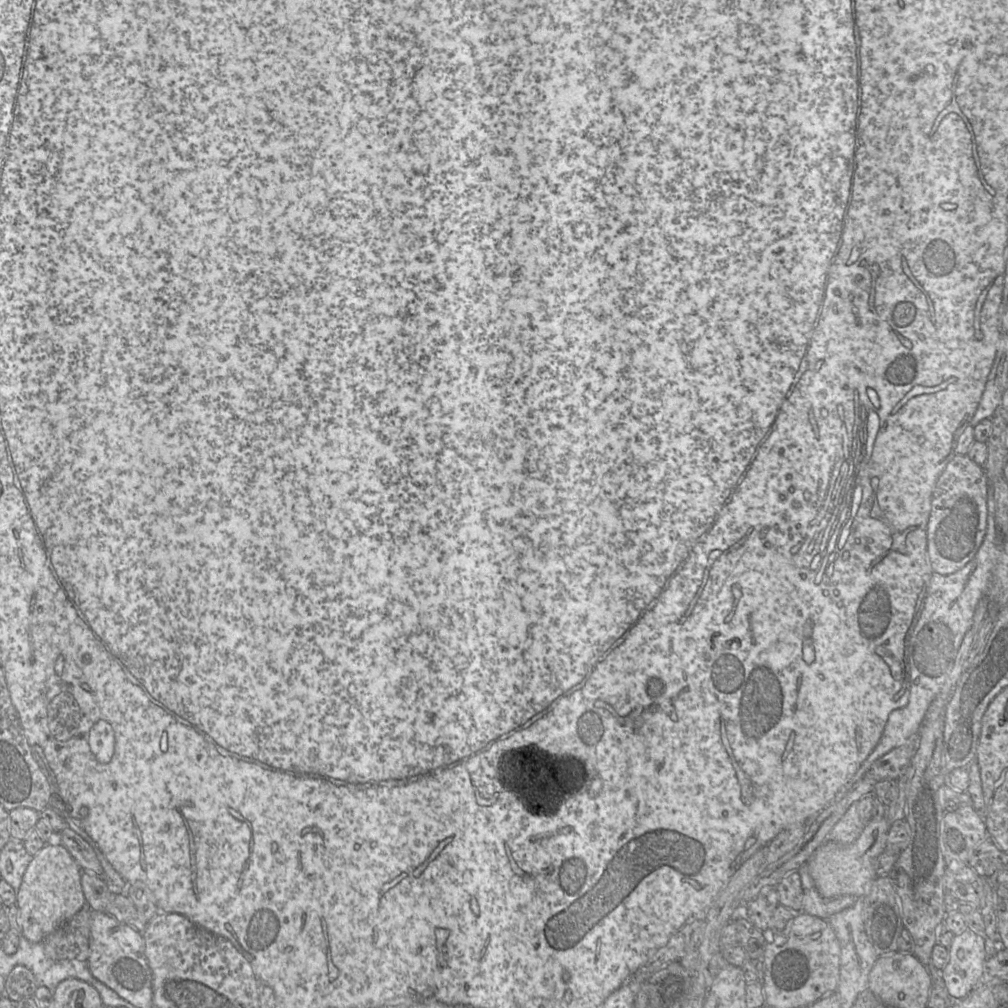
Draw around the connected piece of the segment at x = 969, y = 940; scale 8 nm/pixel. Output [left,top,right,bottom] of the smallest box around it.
[941,928,988,999]

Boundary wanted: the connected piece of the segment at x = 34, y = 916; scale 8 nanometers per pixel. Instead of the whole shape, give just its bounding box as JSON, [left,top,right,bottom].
[16,840,86,943]

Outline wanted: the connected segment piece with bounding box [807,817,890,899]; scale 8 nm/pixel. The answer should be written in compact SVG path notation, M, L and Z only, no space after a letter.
M885 817L871 820L856 841L843 845L825 841L808 861L809 873L816 889L825 898L832 899L845 895L862 898L877 878L875 859L885 851L890 824Z

